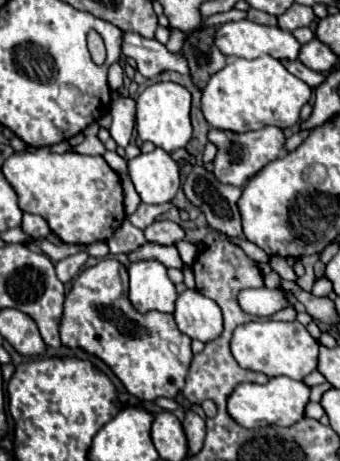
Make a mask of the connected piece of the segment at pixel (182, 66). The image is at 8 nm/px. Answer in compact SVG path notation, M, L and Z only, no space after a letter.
M127 32L123 38L123 54L137 62L137 70L145 78L153 78L165 70L189 74L187 58L181 52L169 52L155 38L143 38L135 32Z

